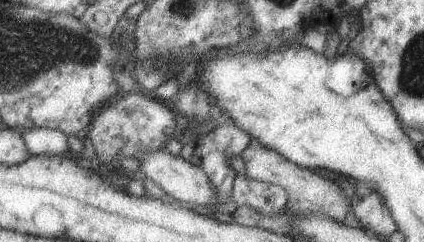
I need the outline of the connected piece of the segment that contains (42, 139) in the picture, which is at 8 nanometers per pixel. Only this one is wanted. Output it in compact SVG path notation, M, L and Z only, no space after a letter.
M33 128L23 133L35 156L43 154L66 154L71 151L70 135L63 130Z

